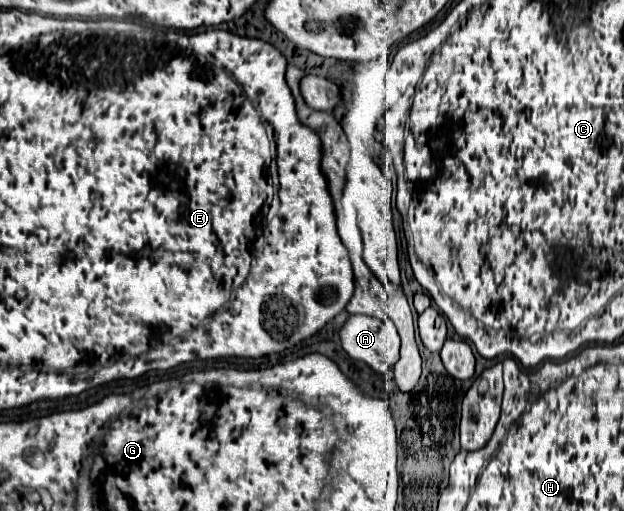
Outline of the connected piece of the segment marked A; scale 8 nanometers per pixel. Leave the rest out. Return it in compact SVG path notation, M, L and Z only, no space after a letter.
M350 316L340 330L342 348L350 358L362 360L378 372L394 368L400 350L400 338L392 320L372 316Z

